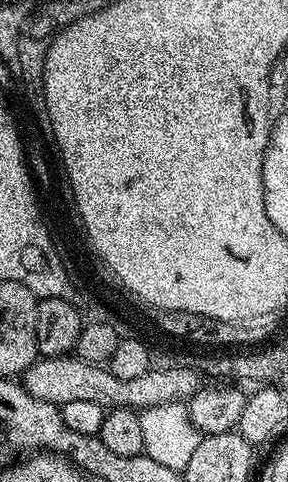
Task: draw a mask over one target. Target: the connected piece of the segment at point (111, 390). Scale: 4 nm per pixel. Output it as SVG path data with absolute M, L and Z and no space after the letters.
M76 355L64 357L41 357L33 362L23 374L25 390L35 399L43 399L55 406L63 406L77 400L99 403L106 411L110 409L150 409L165 401L184 402L198 392L194 377L183 367L177 369L150 368L149 372L139 375L139 379L119 379L111 375L105 365L92 365Z

